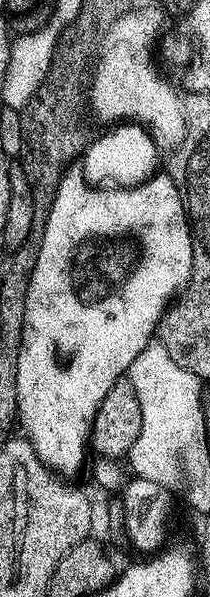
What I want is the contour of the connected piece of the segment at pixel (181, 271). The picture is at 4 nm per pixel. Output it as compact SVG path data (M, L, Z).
M68 170L59 183L53 206L47 211L47 220L41 225L43 237L38 237L37 240L39 246L37 266L29 282L21 354L17 358L17 402L19 403L17 424L21 432L23 428L22 435L30 440L37 458L41 458L46 468L50 468L52 472L63 478L71 478L67 476L75 476L82 470L83 459L86 458L87 452L89 453L91 427L105 394L109 394L109 390L118 380L126 377L127 367L133 362L133 358L137 358L137 354L141 354L141 350L145 350L145 346L152 343L159 326L159 319L170 305L171 287L178 286L182 278L188 277L191 273L193 246L189 212L185 207L184 197L166 174L158 175L148 184L139 182L134 187L92 186L86 183L82 171Z

